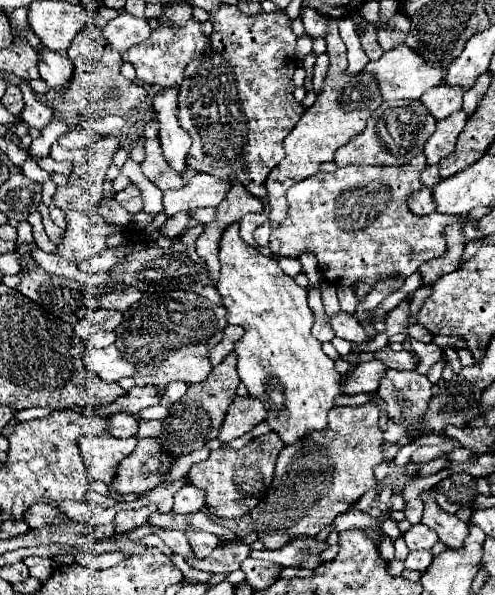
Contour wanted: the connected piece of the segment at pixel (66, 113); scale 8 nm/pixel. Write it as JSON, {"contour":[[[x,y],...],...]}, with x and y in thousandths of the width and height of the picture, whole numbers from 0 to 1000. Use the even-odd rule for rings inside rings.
{"contour":[[[186,29],[186,35],[174,42],[174,49],[166,49],[149,62],[149,69],[145,69],[145,76],[137,79],[133,89],[137,89],[141,103],[149,106],[145,139],[125,153],[105,150],[105,153],[93,156],[93,163],[77,163],[105,187],[113,187],[133,207],[158,213],[166,197],[210,197],[218,190],[234,190],[234,193],[251,197],[267,176],[283,176],[283,190],[295,187],[295,180],[291,180],[295,170],[299,170],[295,150],[279,146],[267,136],[259,136],[255,129],[246,129],[246,123],[242,123],[246,96],[206,62],[206,39],[198,39],[194,29]],[[218,153],[230,153],[234,163],[214,166]],[[259,160],[275,160],[275,163],[259,163]]]}

